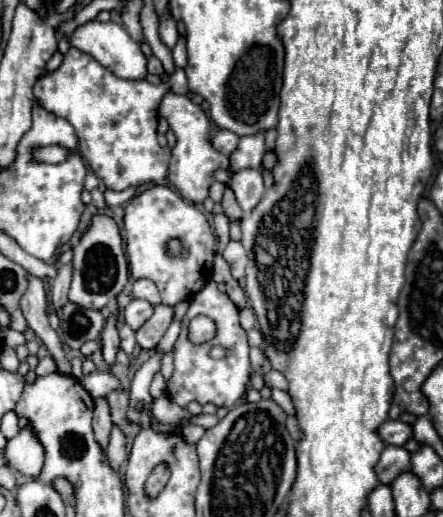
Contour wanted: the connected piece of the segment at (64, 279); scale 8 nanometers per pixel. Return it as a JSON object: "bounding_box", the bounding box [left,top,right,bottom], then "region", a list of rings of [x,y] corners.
{"bounding_box":[52,264,72,310],"region":[[[72,264],[60,266],[58,276],[52,284],[52,304],[56,310],[60,310],[66,302],[68,302],[68,286],[70,286],[70,278],[72,278]]]}

